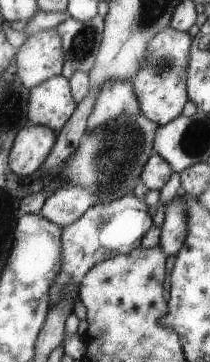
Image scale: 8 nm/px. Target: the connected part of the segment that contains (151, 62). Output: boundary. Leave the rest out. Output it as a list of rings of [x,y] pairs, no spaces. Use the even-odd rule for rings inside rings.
[[[168,25],[150,41],[142,67],[132,79],[140,113],[158,126],[176,119],[189,100],[186,83],[191,45],[192,37],[188,31],[176,31]]]

